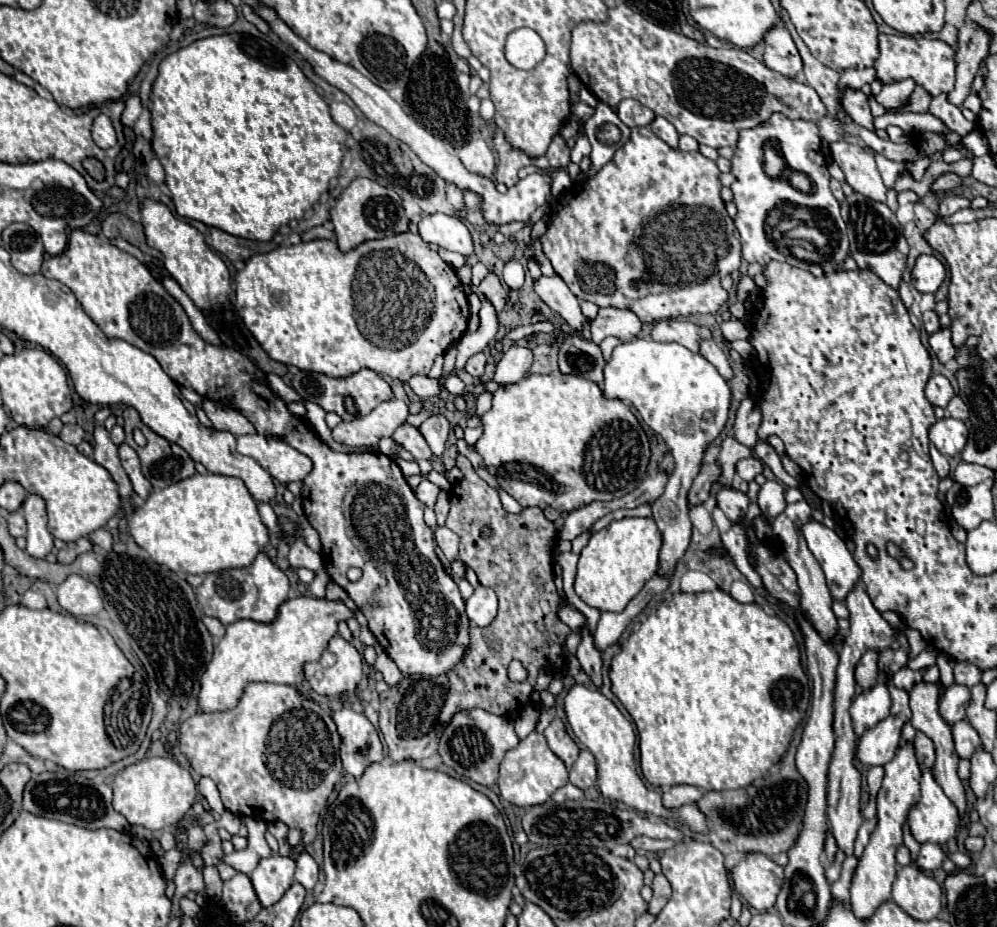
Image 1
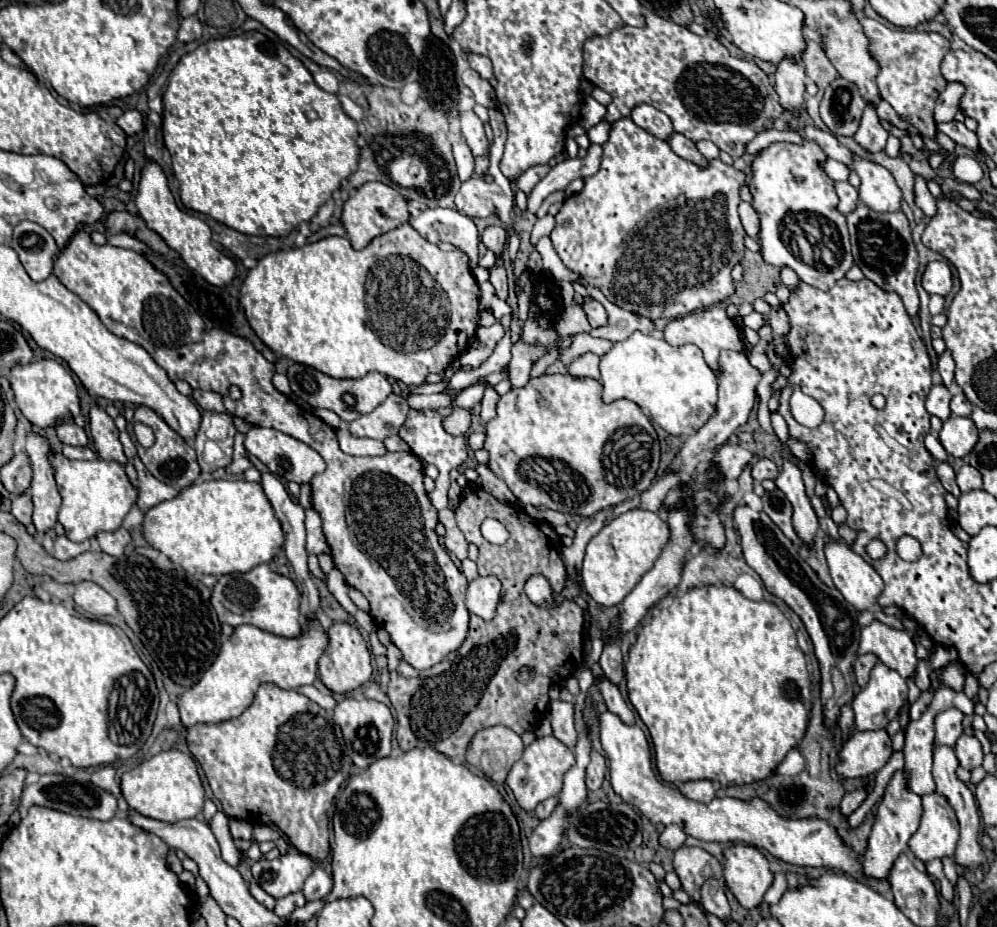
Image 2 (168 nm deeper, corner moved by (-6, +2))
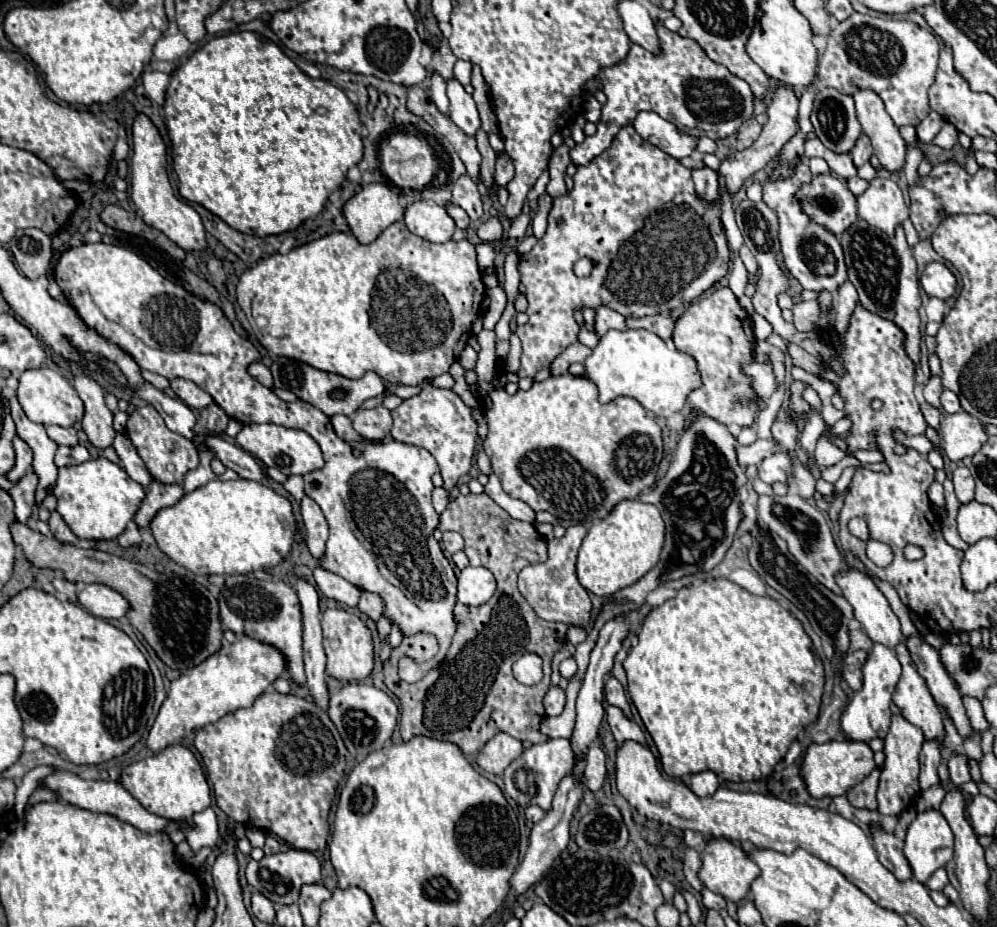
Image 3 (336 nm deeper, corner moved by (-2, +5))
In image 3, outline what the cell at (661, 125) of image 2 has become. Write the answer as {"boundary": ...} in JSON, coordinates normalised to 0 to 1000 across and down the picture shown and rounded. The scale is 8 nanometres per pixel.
{"boundary":[[[642,121],[636,129],[636,140],[648,153],[660,157],[664,164],[678,173],[694,168],[694,164],[698,162],[700,149],[686,145],[680,136],[662,127],[658,121]]]}

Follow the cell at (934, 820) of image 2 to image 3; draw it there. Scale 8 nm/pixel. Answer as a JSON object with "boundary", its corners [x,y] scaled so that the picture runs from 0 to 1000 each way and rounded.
{"boundary":[[[931,874],[917,882],[909,898],[907,923],[913,930],[917,947],[925,954],[957,921],[957,900],[943,876]]]}

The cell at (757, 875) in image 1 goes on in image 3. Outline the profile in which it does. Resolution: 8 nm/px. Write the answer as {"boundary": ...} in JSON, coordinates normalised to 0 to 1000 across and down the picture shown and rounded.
{"boundary":[[[716,904],[716,906],[708,908],[708,913],[704,917],[704,934],[700,939],[700,947],[706,958],[726,967],[728,971],[742,973],[750,964],[752,954],[756,951],[756,947],[760,947],[760,943],[762,943],[762,936],[744,919],[744,915],[740,915],[732,906]]]}

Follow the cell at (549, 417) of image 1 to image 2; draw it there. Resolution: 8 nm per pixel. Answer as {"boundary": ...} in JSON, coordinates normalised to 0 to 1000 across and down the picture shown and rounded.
{"boundary":[[[558,402],[534,407],[528,417],[512,420],[502,428],[497,437],[499,448],[489,454],[485,484],[491,489],[489,504],[508,519],[524,545],[556,549],[576,558],[592,558],[606,547],[616,547],[642,534],[656,521],[662,499],[662,480],[652,452],[630,430],[608,437],[602,426],[602,411]]]}

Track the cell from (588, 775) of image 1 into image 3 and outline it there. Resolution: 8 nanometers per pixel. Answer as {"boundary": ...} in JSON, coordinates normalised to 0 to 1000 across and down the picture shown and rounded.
{"boundary":[[[598,803],[592,805],[590,809],[590,816],[588,816],[588,831],[586,831],[586,837],[588,837],[588,848],[598,854],[604,850],[606,846],[606,839],[608,839],[608,816],[604,811],[604,807],[600,807]]]}

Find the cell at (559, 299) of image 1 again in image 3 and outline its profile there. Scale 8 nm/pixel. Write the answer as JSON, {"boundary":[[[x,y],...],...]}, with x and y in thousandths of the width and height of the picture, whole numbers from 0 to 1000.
{"boundary":[[[608,330],[598,332],[598,358],[600,358],[600,362],[606,362],[614,354],[628,356],[628,343],[614,332],[608,332]]]}

